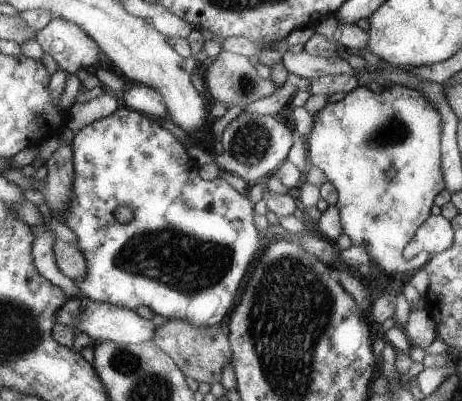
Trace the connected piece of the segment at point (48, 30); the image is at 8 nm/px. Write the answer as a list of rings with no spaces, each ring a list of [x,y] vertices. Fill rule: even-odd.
[[[64,18],[52,19],[46,28],[38,31],[36,41],[59,69],[68,74],[77,75],[80,70],[100,66],[102,50],[78,24]]]

